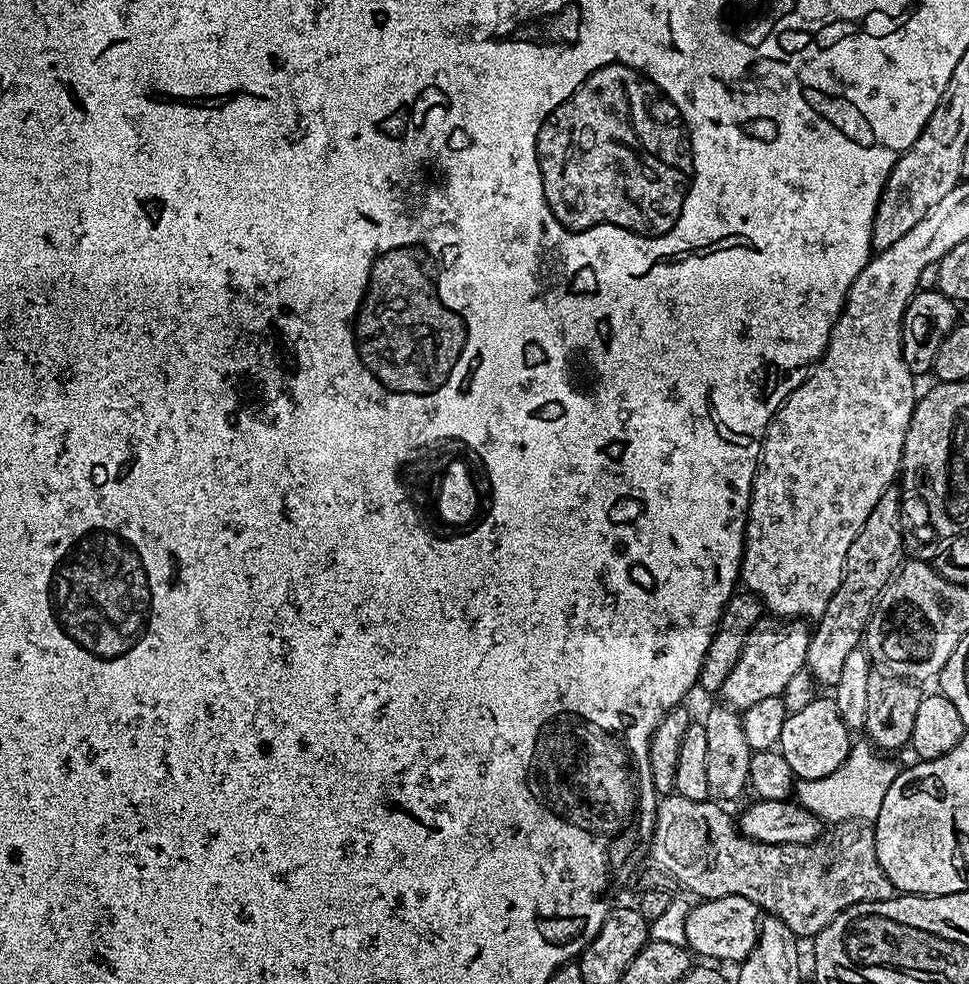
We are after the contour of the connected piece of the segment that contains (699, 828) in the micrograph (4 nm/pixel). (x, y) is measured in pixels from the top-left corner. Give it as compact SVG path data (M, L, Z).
M675 794L665 795L656 805L656 825L650 841L651 863L672 875L681 889L693 892L701 901L741 895L760 910L786 922L798 938L815 938L850 906L892 899L894 889L878 862L876 834L871 827L844 826L833 840L821 838L814 844L759 844L740 833L734 816L724 808L727 807L711 798L690 802L690 798Z

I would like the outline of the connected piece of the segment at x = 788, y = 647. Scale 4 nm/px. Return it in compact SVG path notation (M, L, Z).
M762 618L746 634L746 642L742 646L742 654L738 654L738 662L730 676L720 687L719 695L724 696L723 703L733 710L743 710L754 706L754 702L762 702L765 698L781 697L786 684L794 674L805 671L806 650L810 628L800 618Z

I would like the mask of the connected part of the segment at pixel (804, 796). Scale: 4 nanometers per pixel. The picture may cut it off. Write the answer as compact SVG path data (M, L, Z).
M853 743L846 762L842 762L834 774L817 780L800 780L795 785L795 799L821 822L874 822L878 818L878 810L882 810L882 798L886 798L886 790L890 790L890 782L894 782L898 768L871 743L863 743Z

